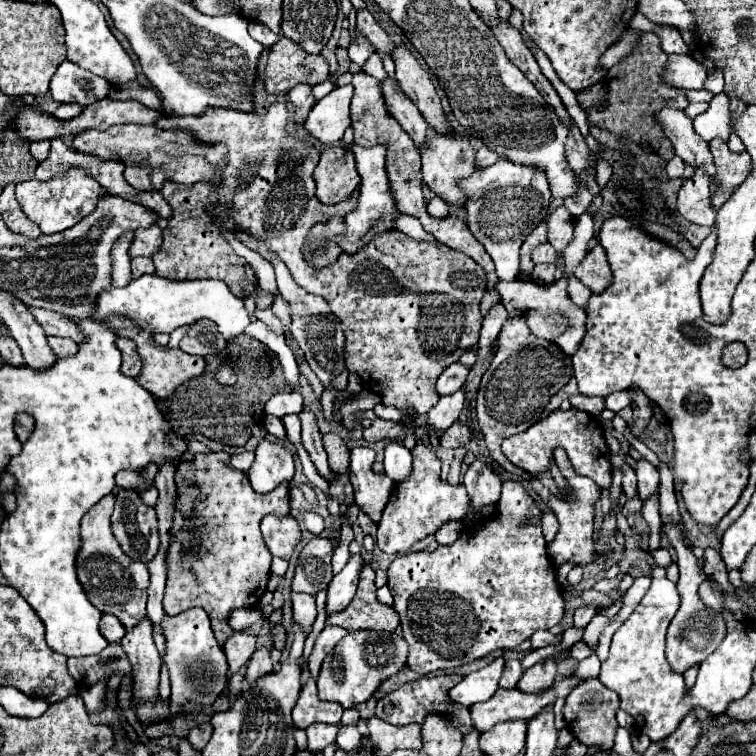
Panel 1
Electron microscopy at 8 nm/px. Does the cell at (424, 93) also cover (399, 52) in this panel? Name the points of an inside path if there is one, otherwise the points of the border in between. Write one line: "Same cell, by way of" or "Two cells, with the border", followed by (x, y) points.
Same cell, by way of (411, 74)

